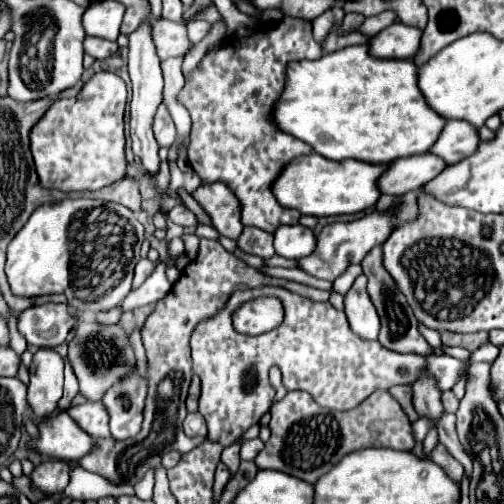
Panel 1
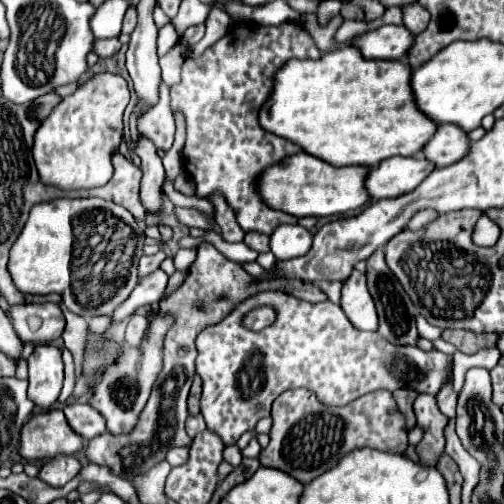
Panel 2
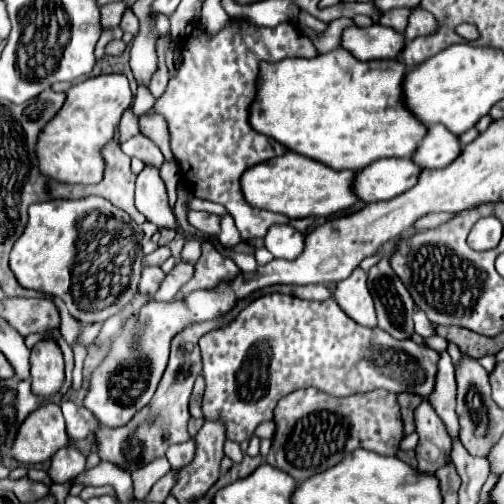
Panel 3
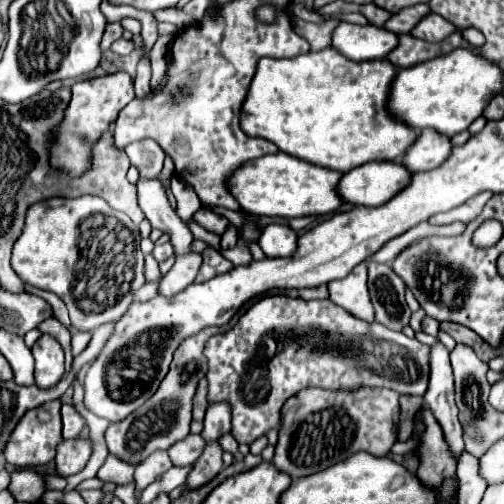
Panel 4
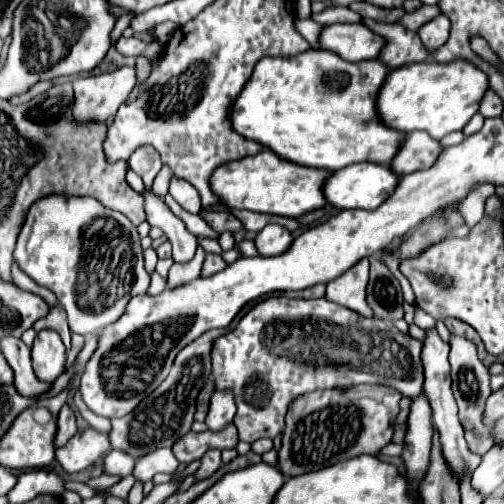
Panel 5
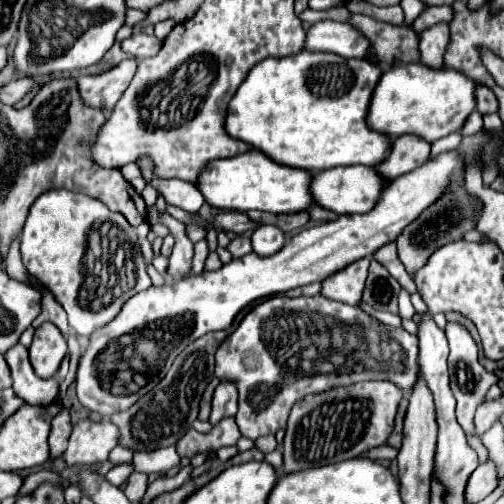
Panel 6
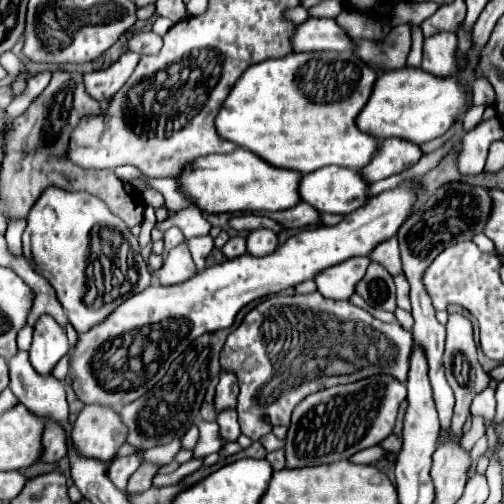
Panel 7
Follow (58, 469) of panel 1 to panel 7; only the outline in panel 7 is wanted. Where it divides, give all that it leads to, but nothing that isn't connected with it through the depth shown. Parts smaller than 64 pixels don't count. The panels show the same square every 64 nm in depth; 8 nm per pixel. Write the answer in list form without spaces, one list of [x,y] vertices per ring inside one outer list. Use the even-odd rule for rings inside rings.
[[[86,404],[72,428],[74,448],[82,456],[110,460],[126,442],[128,428],[124,428],[120,414],[108,406]]]

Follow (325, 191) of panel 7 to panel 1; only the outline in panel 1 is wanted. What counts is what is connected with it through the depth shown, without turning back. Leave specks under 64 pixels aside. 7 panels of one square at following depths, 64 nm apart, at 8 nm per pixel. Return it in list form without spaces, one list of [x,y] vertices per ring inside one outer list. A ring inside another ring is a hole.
[[[418,154],[418,156],[392,160],[392,164],[386,166],[386,170],[378,180],[380,194],[404,196],[406,192],[416,192],[438,172],[442,172],[444,166],[446,164],[432,154]]]

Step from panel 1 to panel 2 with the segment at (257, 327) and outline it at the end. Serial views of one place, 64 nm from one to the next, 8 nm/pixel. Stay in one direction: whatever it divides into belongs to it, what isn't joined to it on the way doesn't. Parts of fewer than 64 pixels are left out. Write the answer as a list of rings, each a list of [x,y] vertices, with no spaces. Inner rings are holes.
[[[264,306],[264,308],[256,308],[252,310],[246,318],[244,318],[244,324],[250,328],[250,330],[260,330],[260,328],[266,328],[270,326],[274,320],[272,316],[274,312],[270,310],[270,306]]]

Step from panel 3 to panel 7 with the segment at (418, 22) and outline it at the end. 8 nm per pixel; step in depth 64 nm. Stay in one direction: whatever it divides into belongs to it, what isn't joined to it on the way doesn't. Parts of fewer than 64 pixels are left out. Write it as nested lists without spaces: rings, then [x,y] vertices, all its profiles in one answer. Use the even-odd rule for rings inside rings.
[[[440,32],[424,40],[422,68],[434,76],[454,76],[456,68],[456,34]]]

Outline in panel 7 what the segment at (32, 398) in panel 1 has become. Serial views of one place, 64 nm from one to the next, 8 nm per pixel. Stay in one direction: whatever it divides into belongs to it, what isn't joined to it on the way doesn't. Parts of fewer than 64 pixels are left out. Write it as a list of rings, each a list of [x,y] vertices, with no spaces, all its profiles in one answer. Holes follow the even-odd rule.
[[[48,314],[40,316],[34,326],[34,338],[30,346],[30,362],[38,374],[50,374],[56,362],[68,352],[68,338],[64,328]]]

